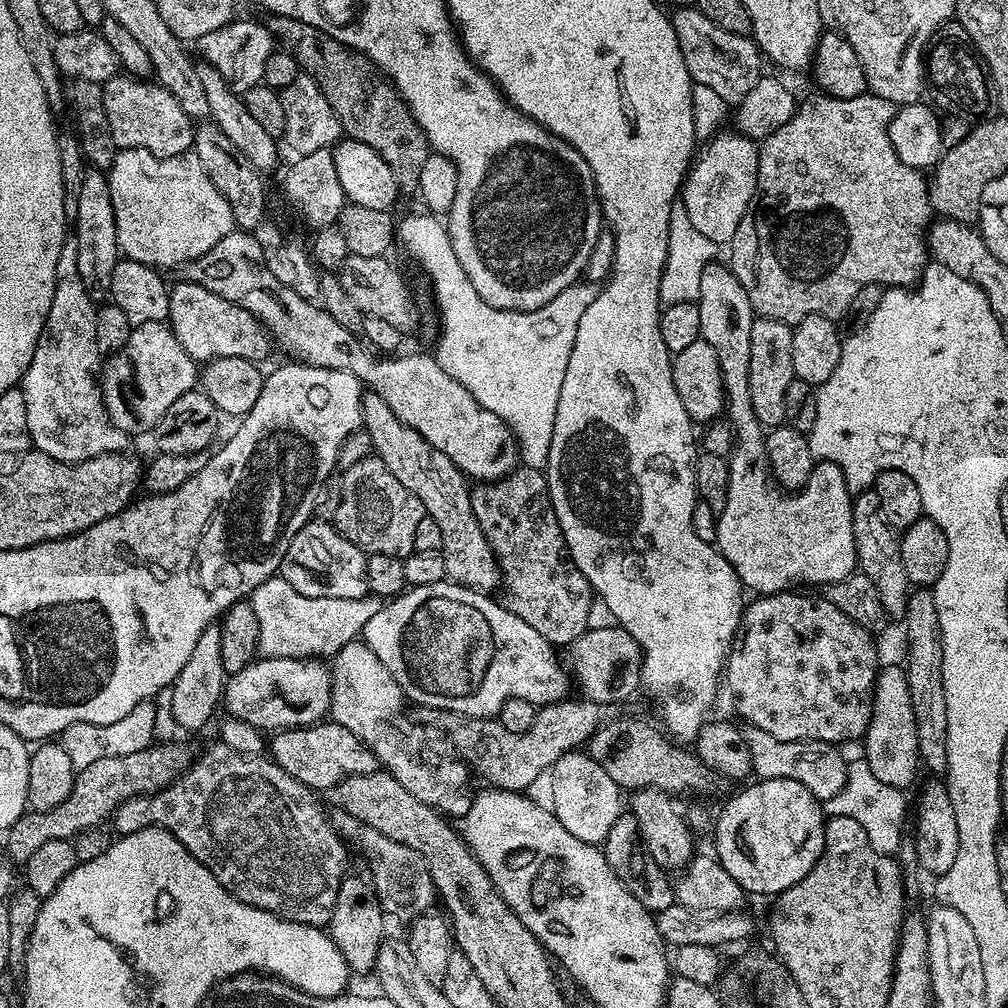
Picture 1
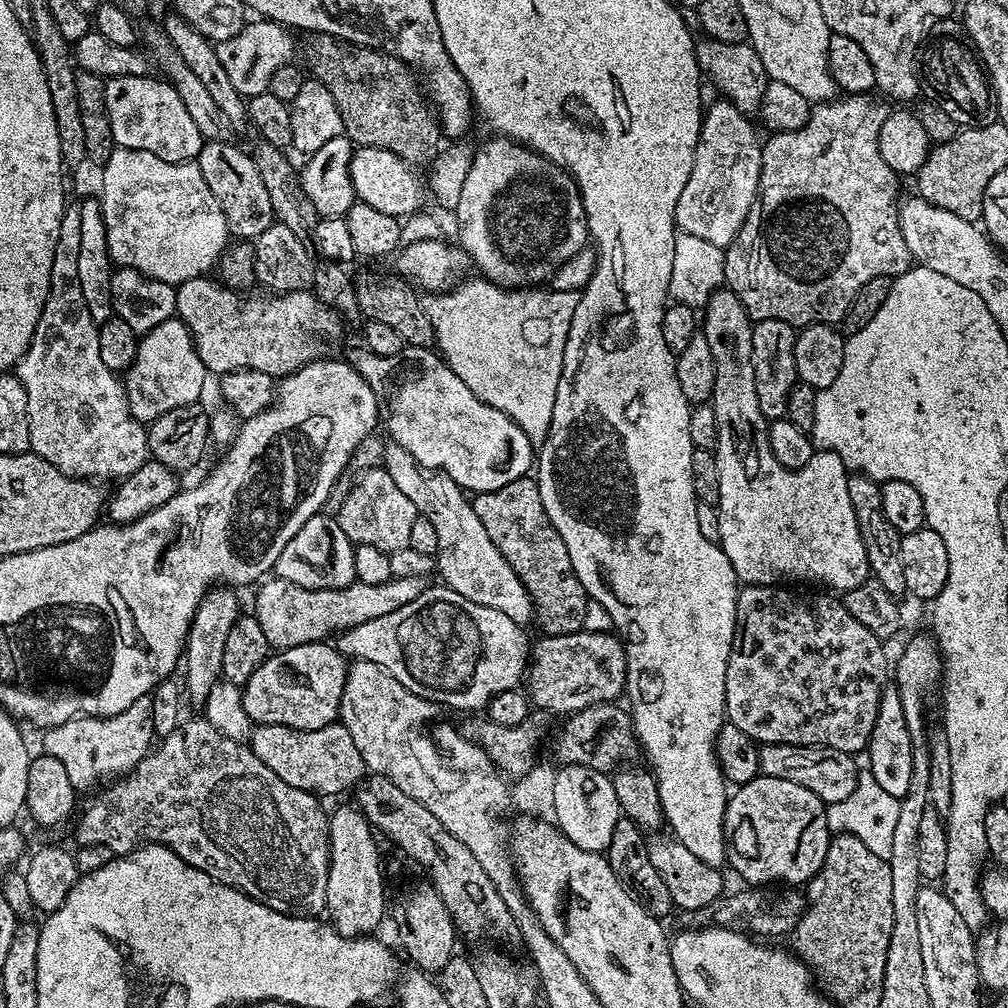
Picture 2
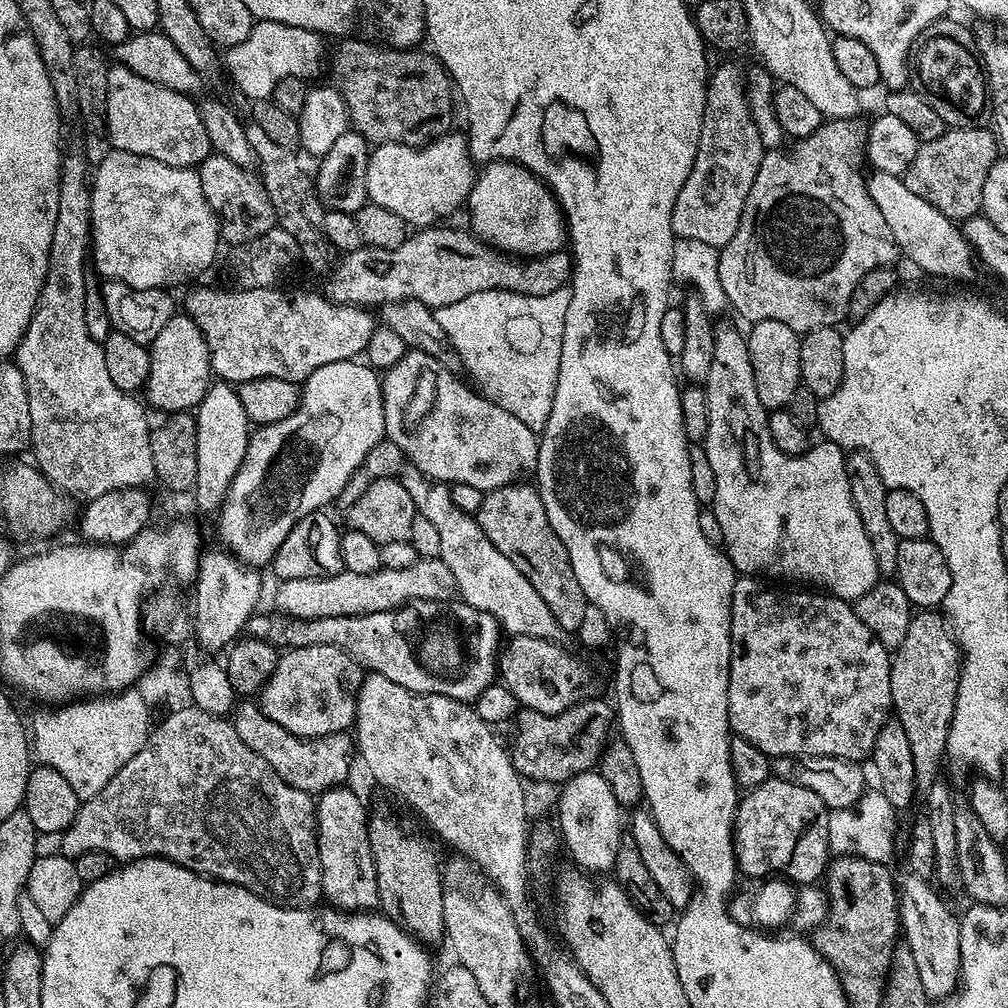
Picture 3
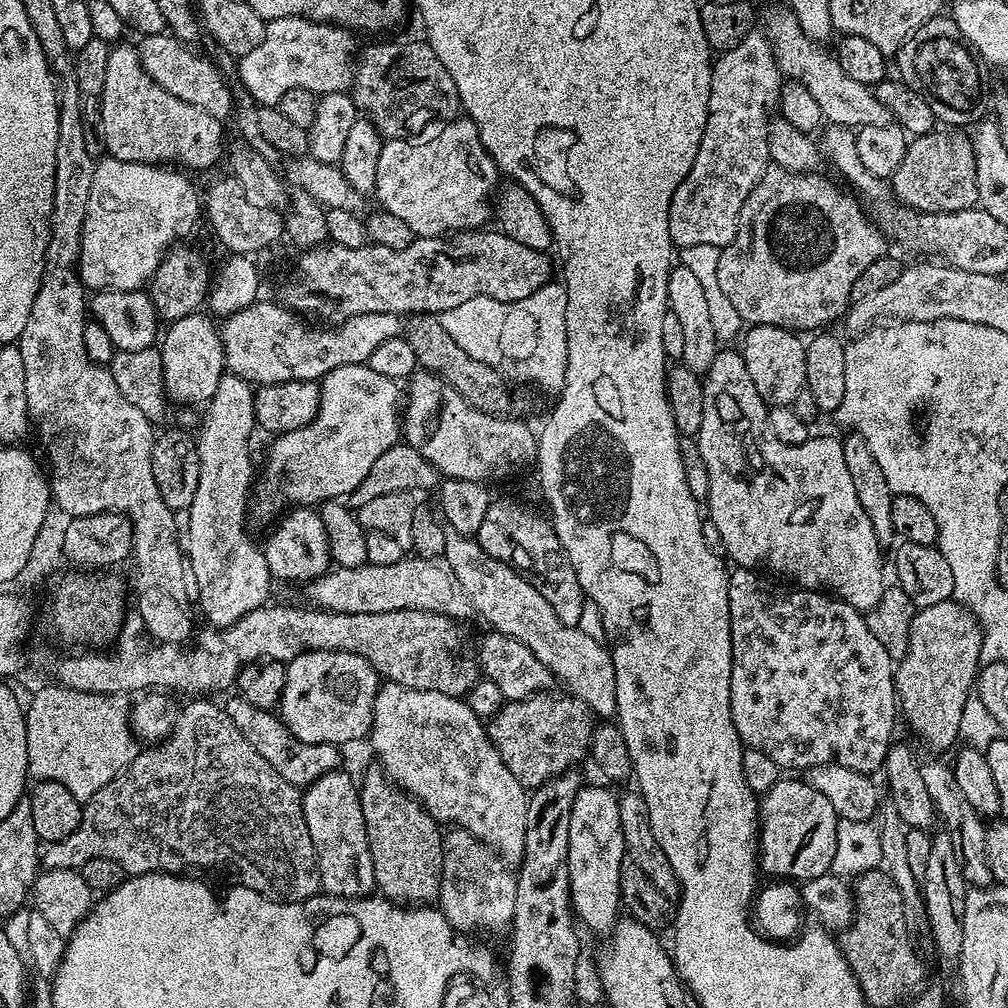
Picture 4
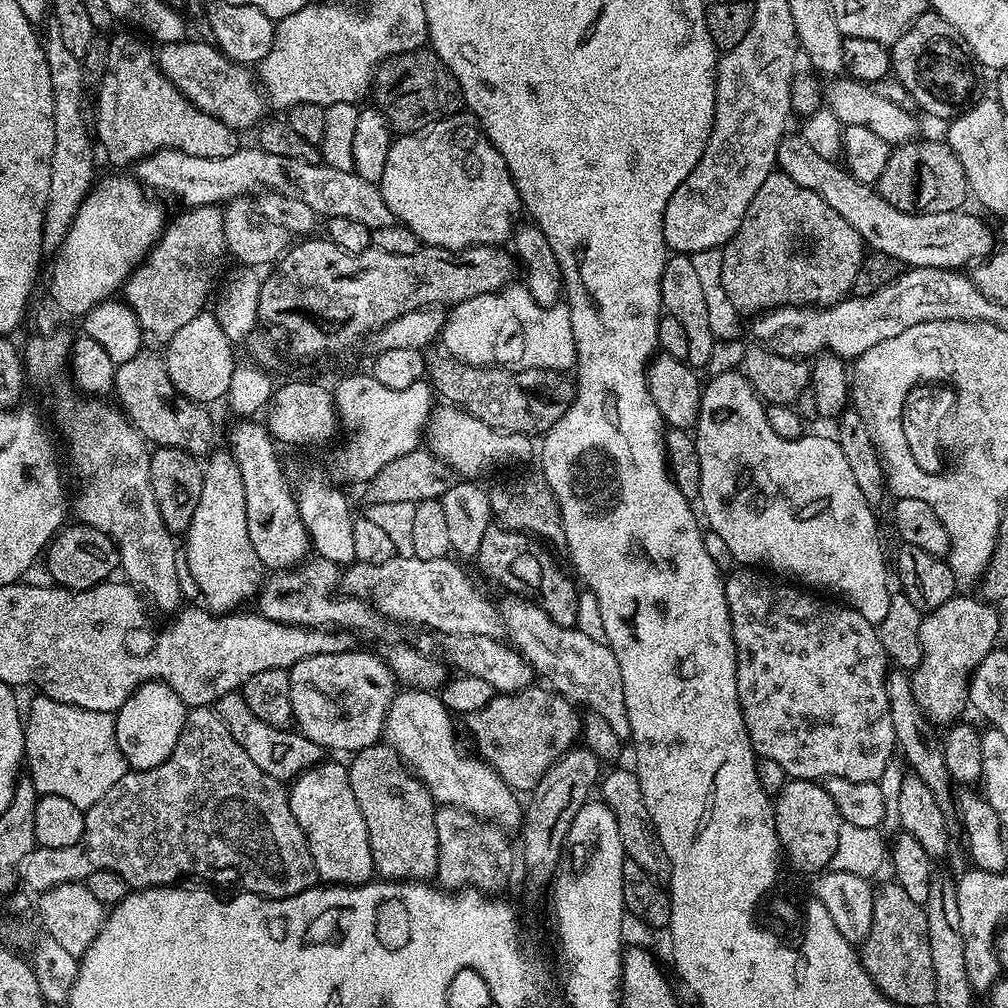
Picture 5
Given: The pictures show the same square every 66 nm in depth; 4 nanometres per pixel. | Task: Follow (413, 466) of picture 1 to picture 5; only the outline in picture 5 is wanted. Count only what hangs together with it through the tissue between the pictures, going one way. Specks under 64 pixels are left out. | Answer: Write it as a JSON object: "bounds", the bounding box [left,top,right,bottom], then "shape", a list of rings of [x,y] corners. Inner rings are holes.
{"bounds":[499,596,630,741],"shape":[[[512,596],[499,601],[503,631],[513,640],[515,651],[532,667],[533,673],[550,685],[551,691],[583,706],[587,711],[606,718],[606,722],[618,734],[620,741],[630,737],[630,722],[626,714],[626,690],[622,686],[622,670],[618,670],[618,658],[607,643],[594,642],[589,635],[582,634],[578,627],[558,626],[531,599],[519,600]]]}

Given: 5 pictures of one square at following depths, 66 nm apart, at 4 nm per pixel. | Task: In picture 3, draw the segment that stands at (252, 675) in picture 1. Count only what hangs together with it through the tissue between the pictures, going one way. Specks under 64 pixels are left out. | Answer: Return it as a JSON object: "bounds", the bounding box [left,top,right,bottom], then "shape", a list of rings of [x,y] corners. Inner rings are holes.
{"bounds":[258,646,366,736],"shape":[[[302,646],[287,649],[281,655],[274,674],[258,694],[260,708],[278,726],[290,730],[295,736],[329,736],[335,732],[348,732],[356,723],[356,699],[360,693],[360,683],[366,675],[365,669],[350,654],[338,650],[338,646]]]}

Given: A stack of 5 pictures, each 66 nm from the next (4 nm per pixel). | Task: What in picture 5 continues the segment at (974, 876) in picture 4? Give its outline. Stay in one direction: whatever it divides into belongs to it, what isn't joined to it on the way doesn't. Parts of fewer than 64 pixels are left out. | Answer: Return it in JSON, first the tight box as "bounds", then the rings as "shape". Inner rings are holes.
{"bounds":[886,668,954,813],"shape":[[[899,668],[889,671],[886,678],[886,698],[890,702],[890,722],[894,722],[894,734],[899,755],[903,757],[907,767],[914,775],[922,778],[922,782],[926,782],[926,786],[930,786],[938,806],[942,806],[944,813],[951,813],[954,808],[954,781],[946,770],[946,758],[943,747],[938,743],[938,736],[932,733],[935,732],[933,725],[929,724],[924,717],[924,712],[918,706],[918,702],[914,702],[912,677],[907,671]]]}

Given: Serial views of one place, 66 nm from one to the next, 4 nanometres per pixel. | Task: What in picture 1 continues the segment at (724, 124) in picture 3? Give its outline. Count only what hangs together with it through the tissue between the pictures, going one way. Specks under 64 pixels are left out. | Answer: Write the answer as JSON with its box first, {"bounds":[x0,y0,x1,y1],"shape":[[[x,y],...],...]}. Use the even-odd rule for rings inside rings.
{"bounds":[682,130,760,246],"shape":[[[735,130],[717,131],[703,148],[704,153],[695,157],[682,185],[682,203],[694,230],[718,246],[728,246],[756,194],[760,149],[757,141]]]}

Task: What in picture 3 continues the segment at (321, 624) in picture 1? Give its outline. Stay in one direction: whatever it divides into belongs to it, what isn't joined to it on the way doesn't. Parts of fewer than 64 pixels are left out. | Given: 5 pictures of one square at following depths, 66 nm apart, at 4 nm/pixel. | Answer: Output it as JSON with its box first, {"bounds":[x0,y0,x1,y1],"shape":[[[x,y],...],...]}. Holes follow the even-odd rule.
{"bounds":[275,558,457,620],"shape":[[[420,558],[416,564],[402,570],[381,567],[380,571],[368,575],[341,570],[336,576],[319,576],[317,580],[294,578],[283,581],[279,586],[281,588],[276,592],[275,611],[285,616],[293,616],[296,620],[391,612],[393,608],[400,608],[413,600],[450,600],[457,595],[450,566],[446,566],[438,558]]]}

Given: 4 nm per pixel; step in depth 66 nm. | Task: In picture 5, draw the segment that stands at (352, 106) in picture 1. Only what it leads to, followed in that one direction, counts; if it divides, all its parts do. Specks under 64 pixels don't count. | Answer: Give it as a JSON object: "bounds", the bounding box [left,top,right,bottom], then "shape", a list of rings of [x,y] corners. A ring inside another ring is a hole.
{"bounds":[374,50,464,134],"shape":[[[431,50],[404,52],[385,60],[376,70],[374,104],[396,134],[420,134],[438,120],[461,111],[464,95],[454,74]]]}

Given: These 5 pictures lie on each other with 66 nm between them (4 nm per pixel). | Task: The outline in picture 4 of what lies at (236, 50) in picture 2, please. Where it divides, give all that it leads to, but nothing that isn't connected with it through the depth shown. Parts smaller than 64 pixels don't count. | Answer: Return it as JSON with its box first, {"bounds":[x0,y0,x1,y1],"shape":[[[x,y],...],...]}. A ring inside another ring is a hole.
{"bounds":[239,16,357,106],"shape":[[[305,16],[267,21],[264,40],[258,42],[250,54],[239,57],[242,82],[261,106],[279,105],[286,90],[310,90],[317,97],[331,92],[348,92],[352,86],[354,57],[357,55],[352,36],[347,28],[307,20]]]}

